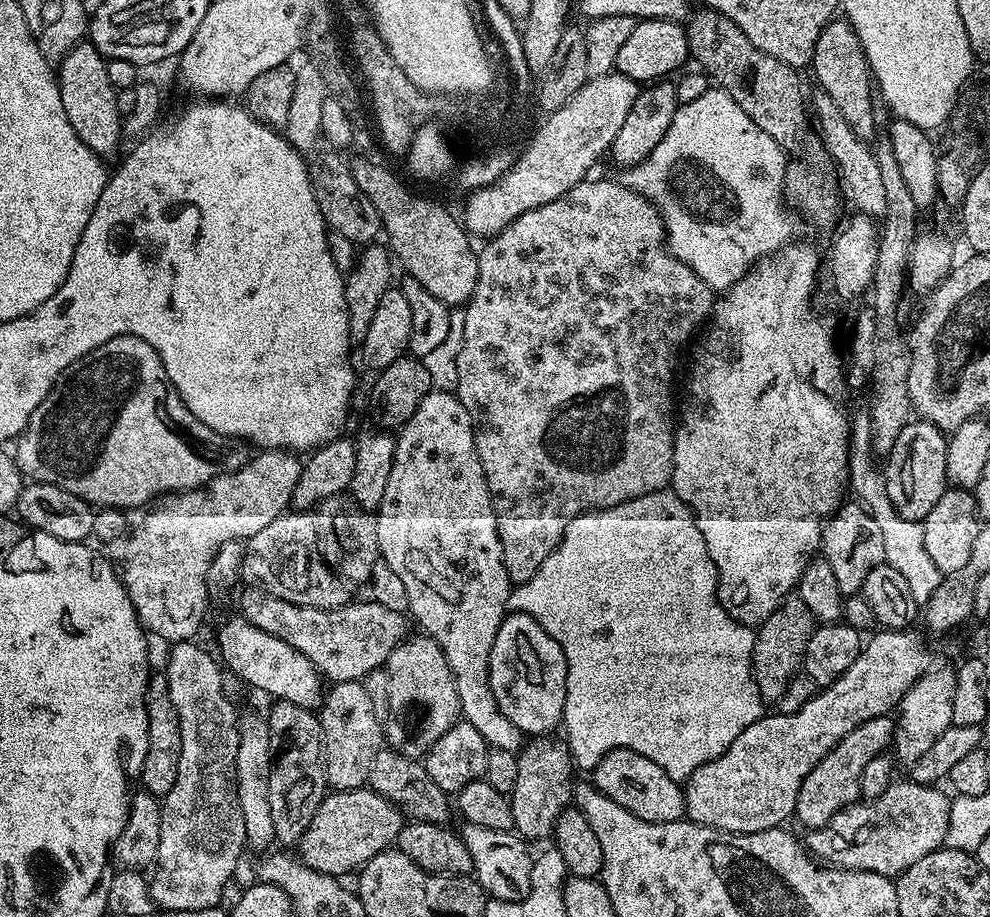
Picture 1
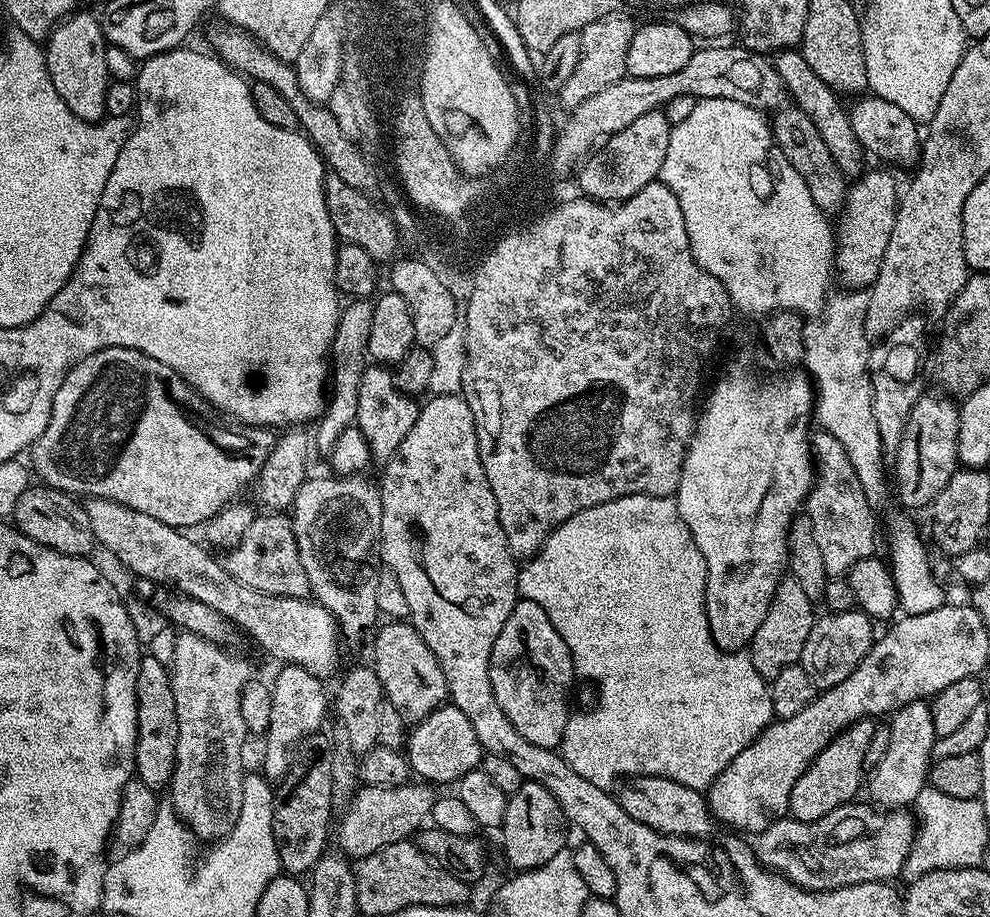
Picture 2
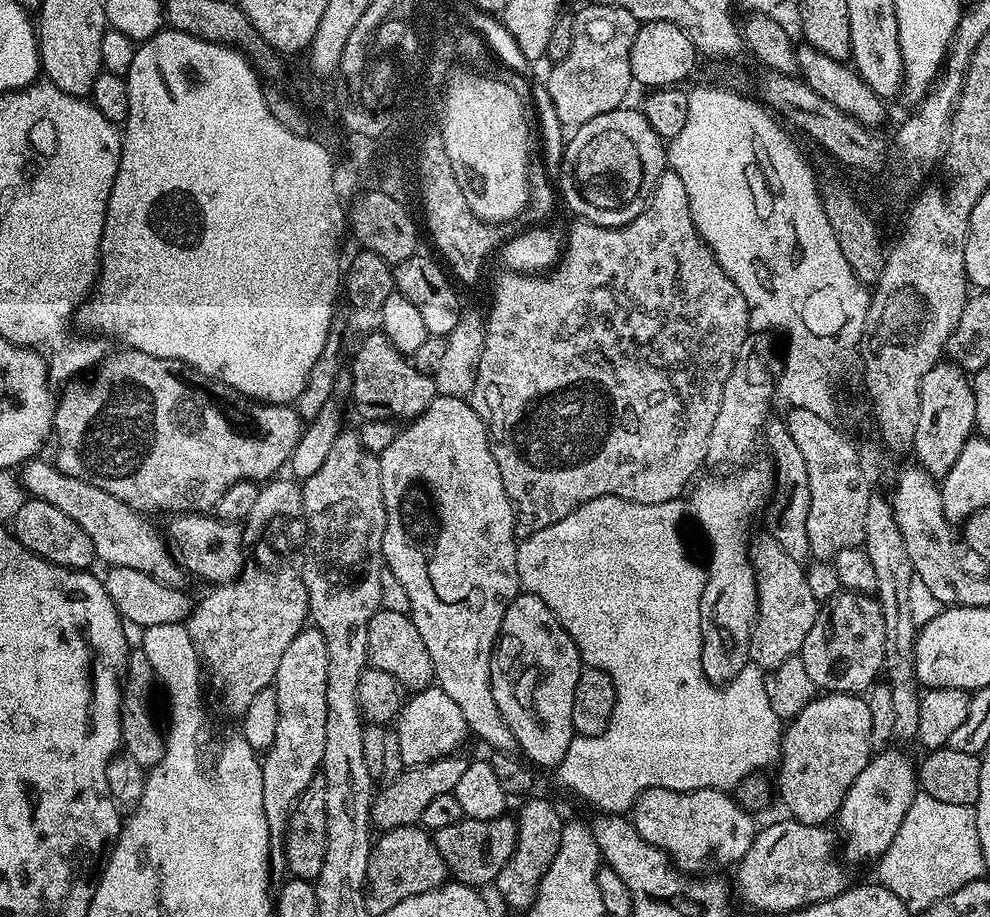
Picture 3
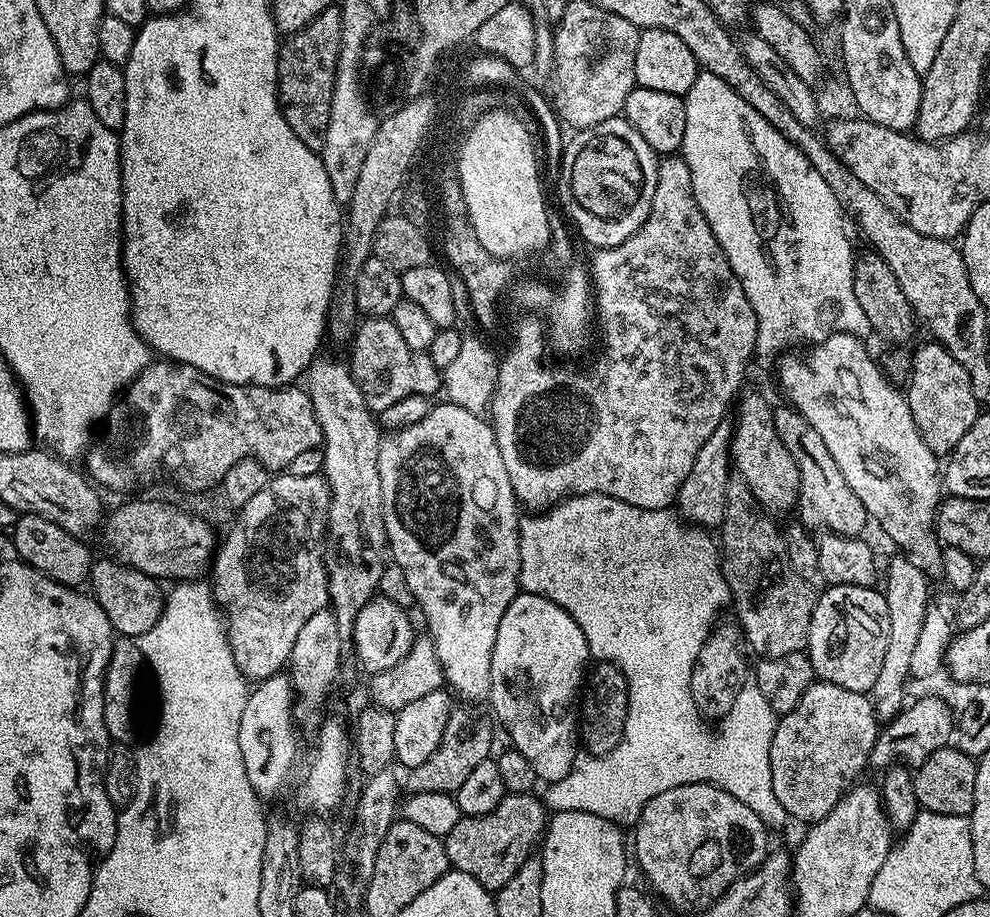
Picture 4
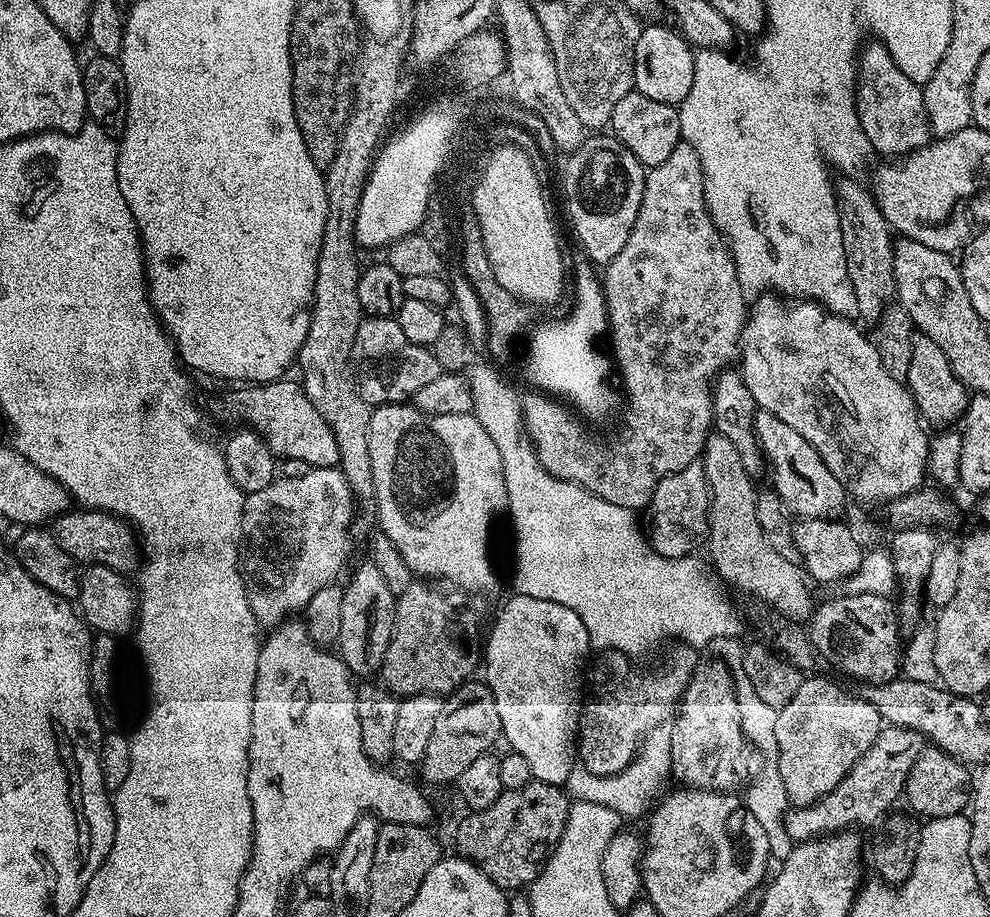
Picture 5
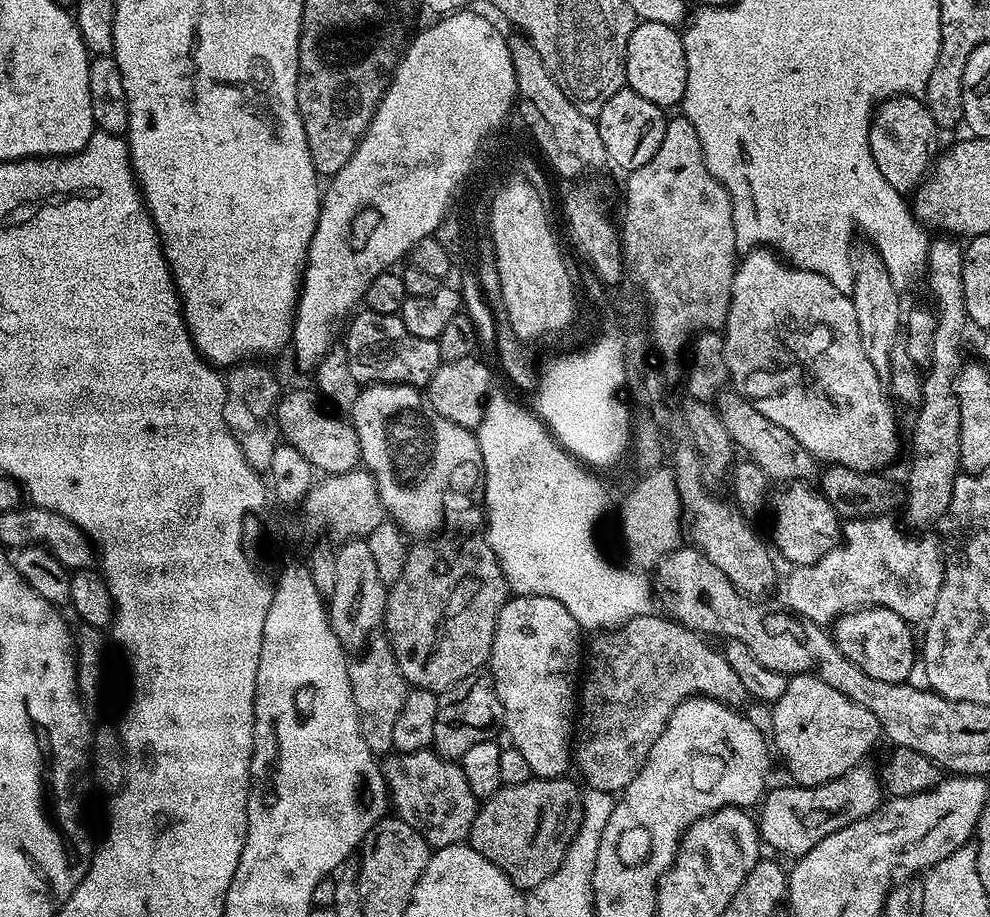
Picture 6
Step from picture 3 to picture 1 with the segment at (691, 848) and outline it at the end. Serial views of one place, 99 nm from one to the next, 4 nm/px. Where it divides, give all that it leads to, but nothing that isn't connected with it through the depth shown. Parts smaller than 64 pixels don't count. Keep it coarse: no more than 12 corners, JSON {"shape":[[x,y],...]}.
{"shape":[[619,748],[590,780],[646,822],[685,819],[683,787],[662,766]]}

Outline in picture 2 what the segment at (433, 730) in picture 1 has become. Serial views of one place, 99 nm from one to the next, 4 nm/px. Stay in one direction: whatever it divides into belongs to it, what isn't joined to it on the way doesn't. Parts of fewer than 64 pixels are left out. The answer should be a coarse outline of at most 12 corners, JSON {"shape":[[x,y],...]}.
{"shape":[[412,623],[382,624],[371,667],[404,721],[449,699],[446,674]]}

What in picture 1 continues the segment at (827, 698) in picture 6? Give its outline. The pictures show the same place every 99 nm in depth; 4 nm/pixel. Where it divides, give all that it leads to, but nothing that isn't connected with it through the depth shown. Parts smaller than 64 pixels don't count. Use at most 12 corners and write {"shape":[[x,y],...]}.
{"shape":[[891,715],[862,722],[802,782],[795,819],[824,828],[861,799],[892,748]]}

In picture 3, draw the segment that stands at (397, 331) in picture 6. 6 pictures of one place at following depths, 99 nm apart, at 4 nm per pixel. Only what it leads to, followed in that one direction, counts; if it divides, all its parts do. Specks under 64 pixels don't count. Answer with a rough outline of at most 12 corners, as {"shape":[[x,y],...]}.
{"shape":[[373,330],[350,356],[364,420],[411,422],[438,394]]}

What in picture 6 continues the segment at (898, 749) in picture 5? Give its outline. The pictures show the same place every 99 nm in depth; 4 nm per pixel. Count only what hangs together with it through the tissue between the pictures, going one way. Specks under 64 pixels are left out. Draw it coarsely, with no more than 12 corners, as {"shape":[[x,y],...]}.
{"shape":[[861,762],[813,788],[773,787],[761,841],[799,858],[876,811],[877,769]]}

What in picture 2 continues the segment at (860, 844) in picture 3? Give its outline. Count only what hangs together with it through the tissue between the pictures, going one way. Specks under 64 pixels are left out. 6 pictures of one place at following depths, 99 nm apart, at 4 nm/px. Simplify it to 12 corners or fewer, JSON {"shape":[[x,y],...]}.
{"shape":[[931,707],[891,713],[890,746],[867,777],[884,810],[915,805],[937,738]]}

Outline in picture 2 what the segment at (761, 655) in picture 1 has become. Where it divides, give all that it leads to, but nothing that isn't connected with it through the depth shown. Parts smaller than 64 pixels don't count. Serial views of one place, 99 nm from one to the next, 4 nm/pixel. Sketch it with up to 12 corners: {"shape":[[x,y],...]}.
{"shape":[[781,579],[750,645],[765,682],[800,662],[814,601]]}

